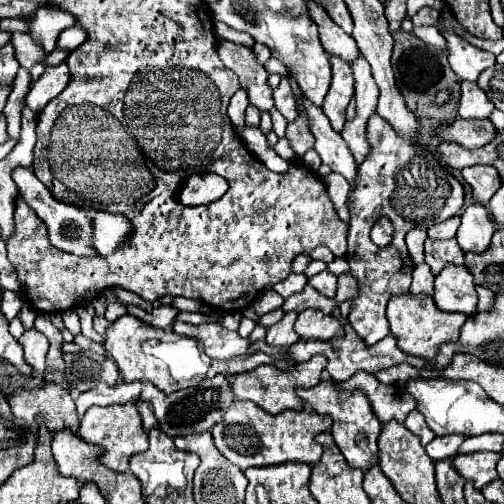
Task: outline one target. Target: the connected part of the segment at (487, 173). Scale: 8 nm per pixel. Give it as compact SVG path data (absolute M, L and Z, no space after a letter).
M473 165L465 167L461 171L463 179L473 189L473 199L481 205L487 205L487 201L495 195L495 191L501 187L501 179L497 177L497 171L491 165Z

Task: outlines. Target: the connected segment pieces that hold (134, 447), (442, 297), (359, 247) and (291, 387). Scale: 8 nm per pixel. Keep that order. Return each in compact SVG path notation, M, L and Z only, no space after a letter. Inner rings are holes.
M135 403L109 405L109 407L89 407L81 419L79 435L97 447L103 447L105 453L99 457L99 463L111 471L123 473L129 469L129 459L147 449L147 433L143 431L141 417Z
M445 265L445 269L435 277L435 305L441 311L457 311L471 315L477 305L477 291L473 275L461 265Z
M373 113L367 121L367 139L371 151L367 159L359 165L357 187L353 191L351 221L349 221L349 249L345 259L351 265L351 275L357 279L359 294L352 299L352 309L348 316L351 327L367 343L377 343L389 335L389 323L385 317L387 301L393 295L409 293L409 281L413 263L405 247L405 233L415 225L445 221L461 211L463 205L463 187L461 183L447 173L443 165L437 165L437 159L419 147L419 143L405 143L395 129ZM379 217L389 217L397 221L397 233L393 243L385 249L373 245L369 231Z
M315 355L311 357L309 361L305 363L299 363L295 365L293 369L289 371L281 371L281 369L275 369L273 365L261 365L261 367L255 367L253 371L245 371L245 373L237 373L237 375L231 375L229 381L233 385L233 389L237 391L237 399L247 399L247 401L253 401L257 403L261 409L265 409L267 413L271 415L277 415L281 413L281 409L295 409L295 411L301 411L303 409L303 401L297 397L297 389L311 389L313 385L317 385L321 381L321 373L327 365L327 357L321 357L321 355Z

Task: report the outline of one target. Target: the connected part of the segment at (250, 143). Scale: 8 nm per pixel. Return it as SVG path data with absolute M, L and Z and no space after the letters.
M245 127L243 131L241 131L241 139L245 141L245 145L247 145L247 149L267 167L267 169L271 169L271 171L275 171L275 173L285 173L285 169L287 169L287 161L285 159L281 159L271 147L269 147L269 143L267 143L267 139L265 139L265 135L263 135L263 131L259 129L259 127Z

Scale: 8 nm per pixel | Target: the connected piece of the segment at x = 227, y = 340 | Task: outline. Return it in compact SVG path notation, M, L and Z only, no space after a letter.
M173 323L173 331L177 335L193 337L203 343L205 353L211 359L231 359L237 355L245 355L249 349L249 341L239 337L237 331L225 329L221 323L203 323L203 325L191 325L191 323Z

